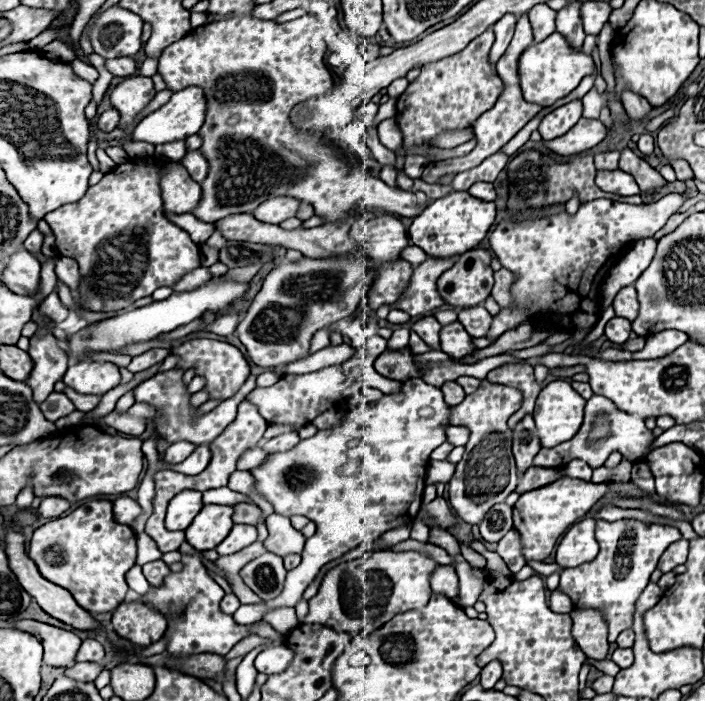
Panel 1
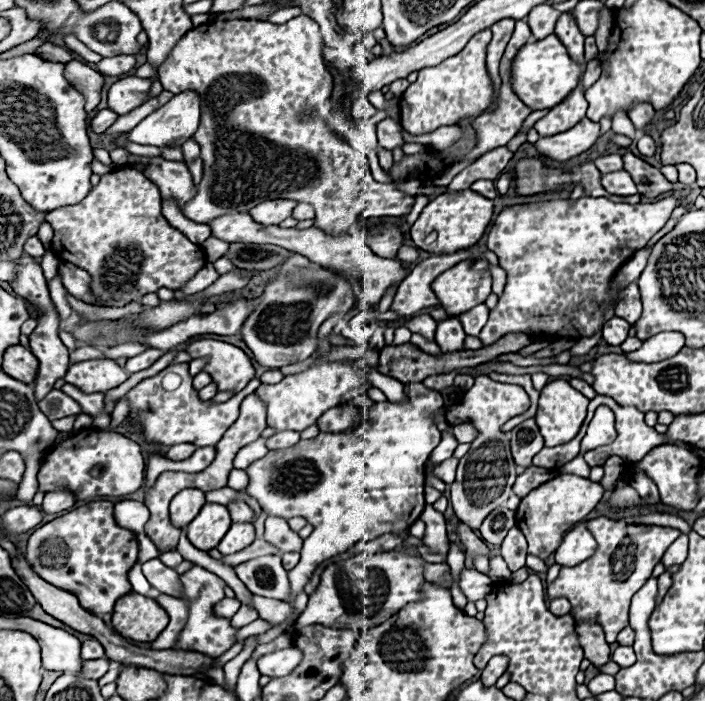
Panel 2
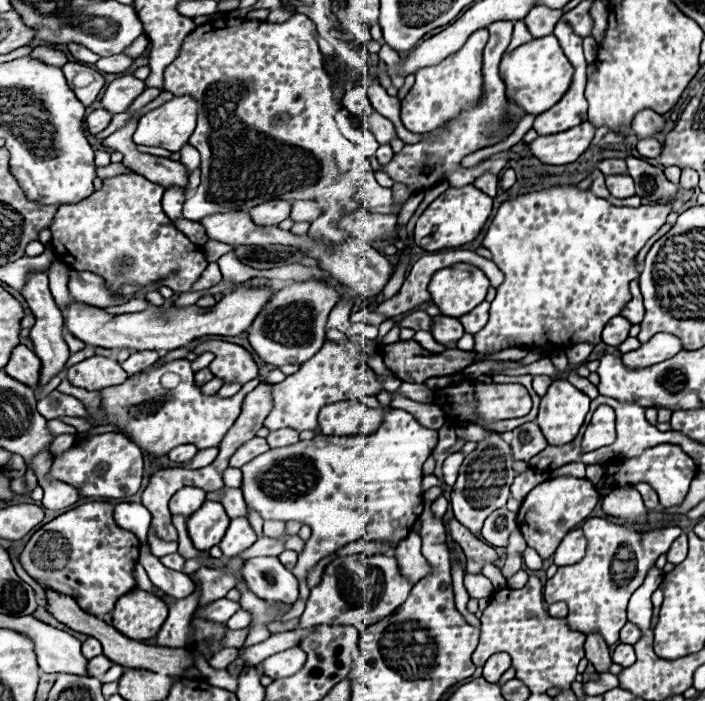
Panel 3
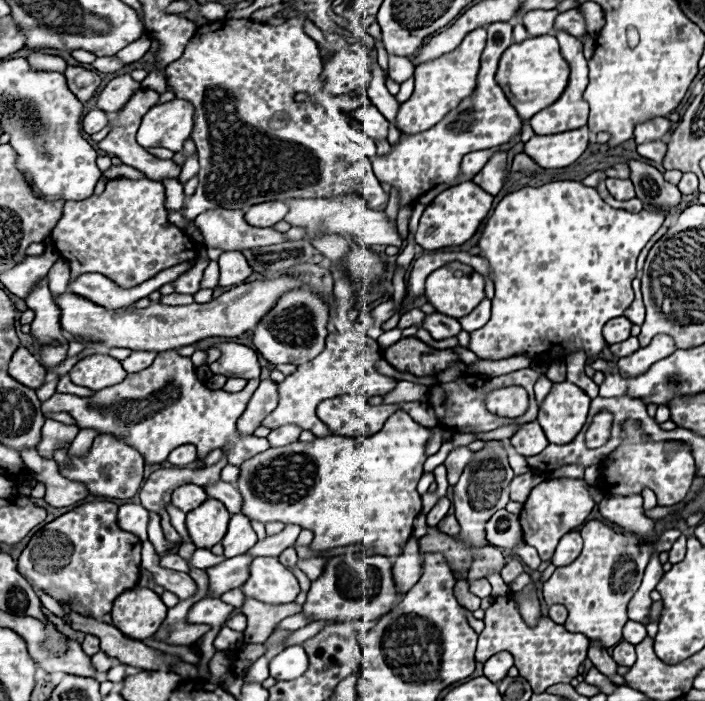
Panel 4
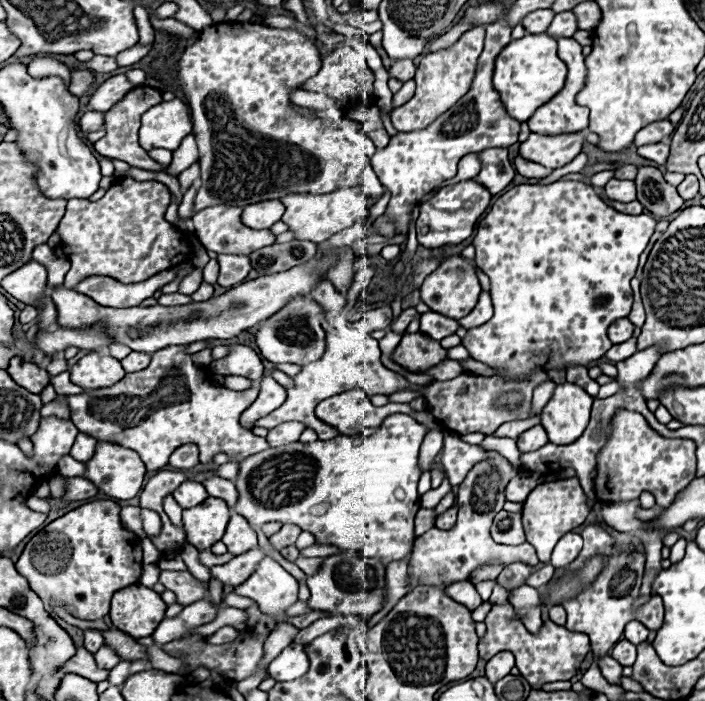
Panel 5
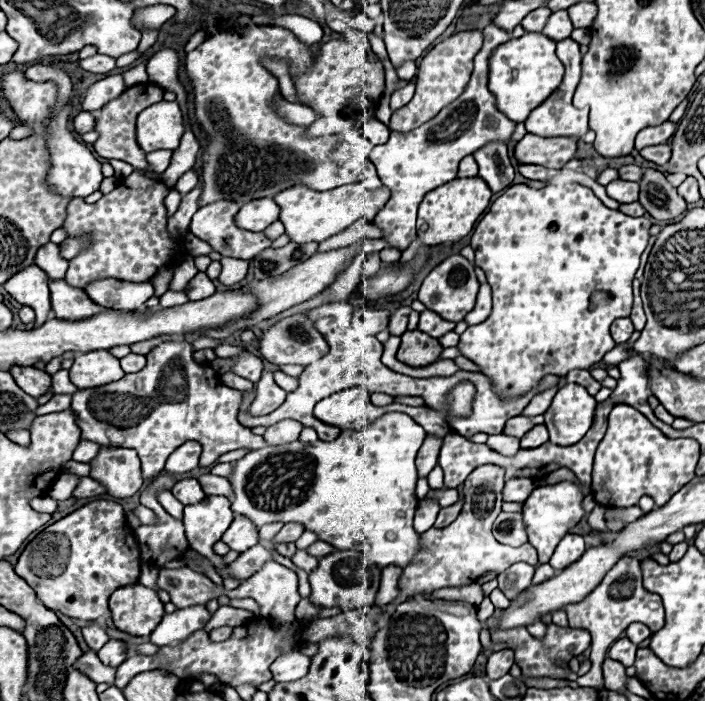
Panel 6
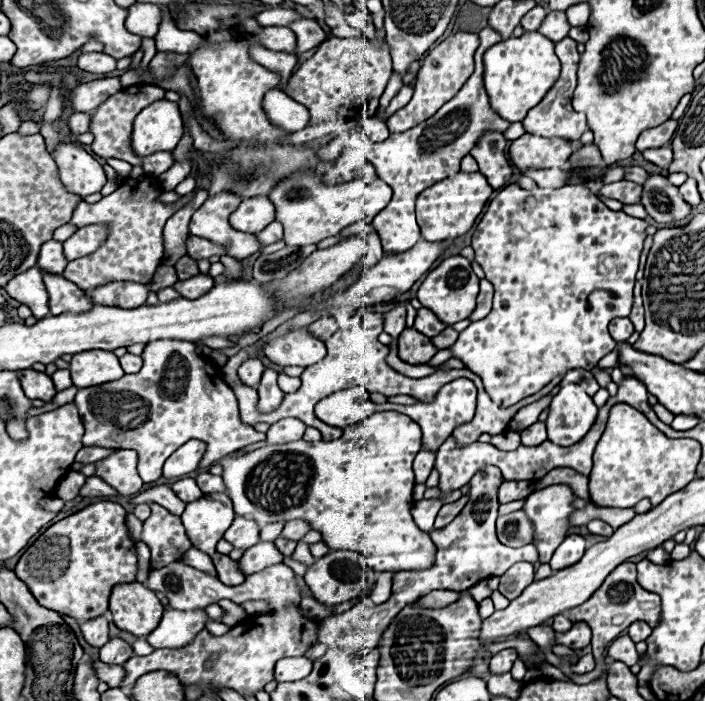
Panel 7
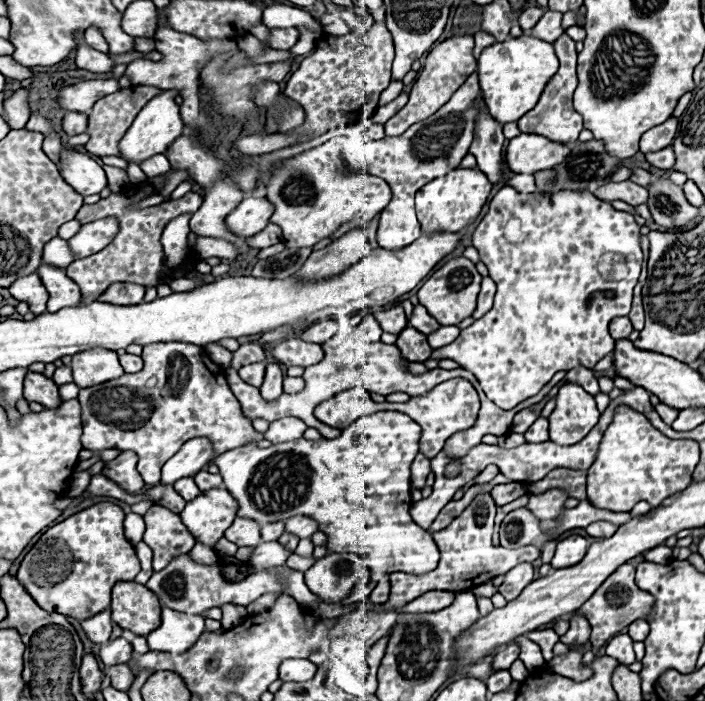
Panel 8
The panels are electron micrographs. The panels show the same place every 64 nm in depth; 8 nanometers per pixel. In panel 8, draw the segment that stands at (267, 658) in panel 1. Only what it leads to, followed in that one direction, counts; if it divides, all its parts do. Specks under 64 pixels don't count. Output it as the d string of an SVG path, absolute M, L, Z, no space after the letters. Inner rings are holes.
M284 660L284 664L280 664L282 682L312 680L314 672L316 672L316 664L312 664L310 660Z

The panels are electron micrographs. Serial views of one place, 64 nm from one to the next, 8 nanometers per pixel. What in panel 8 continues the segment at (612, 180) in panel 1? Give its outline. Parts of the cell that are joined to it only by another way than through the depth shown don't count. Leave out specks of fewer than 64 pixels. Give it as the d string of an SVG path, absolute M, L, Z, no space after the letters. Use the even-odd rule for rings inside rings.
M624 180L624 182L608 182L604 186L600 186L596 192L594 192L600 200L604 202L612 202L612 200L622 200L630 206L638 206L638 204L644 204L646 198L648 198L648 190L644 186L638 186L630 180Z

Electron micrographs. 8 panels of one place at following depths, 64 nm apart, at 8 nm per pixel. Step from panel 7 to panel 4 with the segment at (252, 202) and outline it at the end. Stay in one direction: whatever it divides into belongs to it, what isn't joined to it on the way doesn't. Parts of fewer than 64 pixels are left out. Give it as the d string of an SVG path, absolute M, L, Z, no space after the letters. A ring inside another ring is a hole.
M270 200L264 204L256 204L246 212L246 222L258 228L268 228L274 226L276 222L284 220L288 214L288 204L282 200Z

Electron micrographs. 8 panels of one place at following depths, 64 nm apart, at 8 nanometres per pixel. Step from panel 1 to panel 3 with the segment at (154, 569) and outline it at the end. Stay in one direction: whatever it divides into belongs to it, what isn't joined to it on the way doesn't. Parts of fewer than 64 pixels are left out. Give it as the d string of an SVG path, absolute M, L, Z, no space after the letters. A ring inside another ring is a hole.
M145 547L141 548L138 562L144 566L150 582L164 594L168 594L172 598L186 598L194 592L194 588L192 588L194 584L190 582L190 578L186 574L166 568L160 559L152 555Z

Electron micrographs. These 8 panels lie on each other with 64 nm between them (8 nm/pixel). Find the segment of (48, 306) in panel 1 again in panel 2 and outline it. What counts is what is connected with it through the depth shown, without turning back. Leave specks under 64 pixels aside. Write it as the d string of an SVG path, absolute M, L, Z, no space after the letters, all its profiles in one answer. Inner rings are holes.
M56 276L56 278L48 284L48 288L50 288L50 298L52 298L52 304L54 304L54 310L58 312L60 320L66 320L66 318L72 314L72 310L70 310L68 302L66 302L66 290L64 290L64 286L62 286L60 276Z

